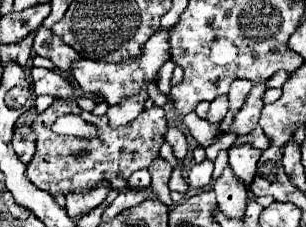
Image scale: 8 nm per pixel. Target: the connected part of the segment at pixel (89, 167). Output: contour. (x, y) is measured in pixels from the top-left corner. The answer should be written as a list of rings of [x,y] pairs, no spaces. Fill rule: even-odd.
[[[55,99],[47,111],[37,115],[31,129],[37,133],[37,151],[33,161],[27,165],[29,181],[51,195],[57,195],[57,193],[67,195],[73,191],[83,193],[87,189],[93,189],[99,181],[107,181],[111,189],[125,189],[131,173],[135,173],[137,169],[149,167],[151,161],[159,157],[159,147],[165,141],[167,119],[161,107],[151,107],[151,109],[145,109],[135,121],[123,127],[111,129],[106,115],[91,115],[81,111],[77,103],[65,103],[63,99]],[[65,113],[77,113],[87,123],[95,125],[99,129],[97,137],[81,139],[81,137],[63,137],[53,133],[51,125],[59,115],[65,115]],[[77,151],[85,151],[85,153],[77,155]]]

